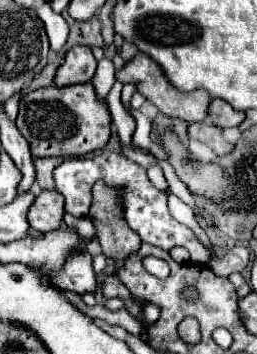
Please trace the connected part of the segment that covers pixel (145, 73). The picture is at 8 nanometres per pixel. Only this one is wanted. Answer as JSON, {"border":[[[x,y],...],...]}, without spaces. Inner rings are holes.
{"border":[[[139,53],[133,61],[125,63],[125,67],[117,71],[117,81],[121,81],[121,83],[135,83],[137,91],[143,93],[163,115],[179,117],[179,119],[183,119],[187,123],[205,121],[209,105],[211,105],[211,97],[203,89],[191,91],[191,93],[183,93],[177,87],[171,87],[171,83],[167,83],[167,77],[163,75],[163,69],[159,67],[159,63],[155,63],[149,55],[143,55],[143,53]]]}

